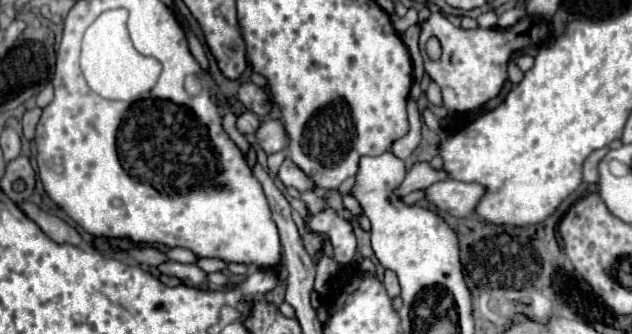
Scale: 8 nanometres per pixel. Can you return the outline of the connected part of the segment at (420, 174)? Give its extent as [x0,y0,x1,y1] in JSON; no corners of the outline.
[396,161,448,195]

